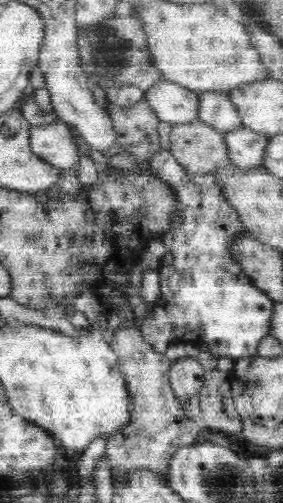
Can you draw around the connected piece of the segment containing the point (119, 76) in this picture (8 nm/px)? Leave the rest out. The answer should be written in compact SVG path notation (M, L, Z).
M139 16L113 17L90 26L86 36L79 39L81 66L87 73L92 87L106 88L116 83L132 83L145 94L153 85L164 80L157 68L149 46L145 25Z

